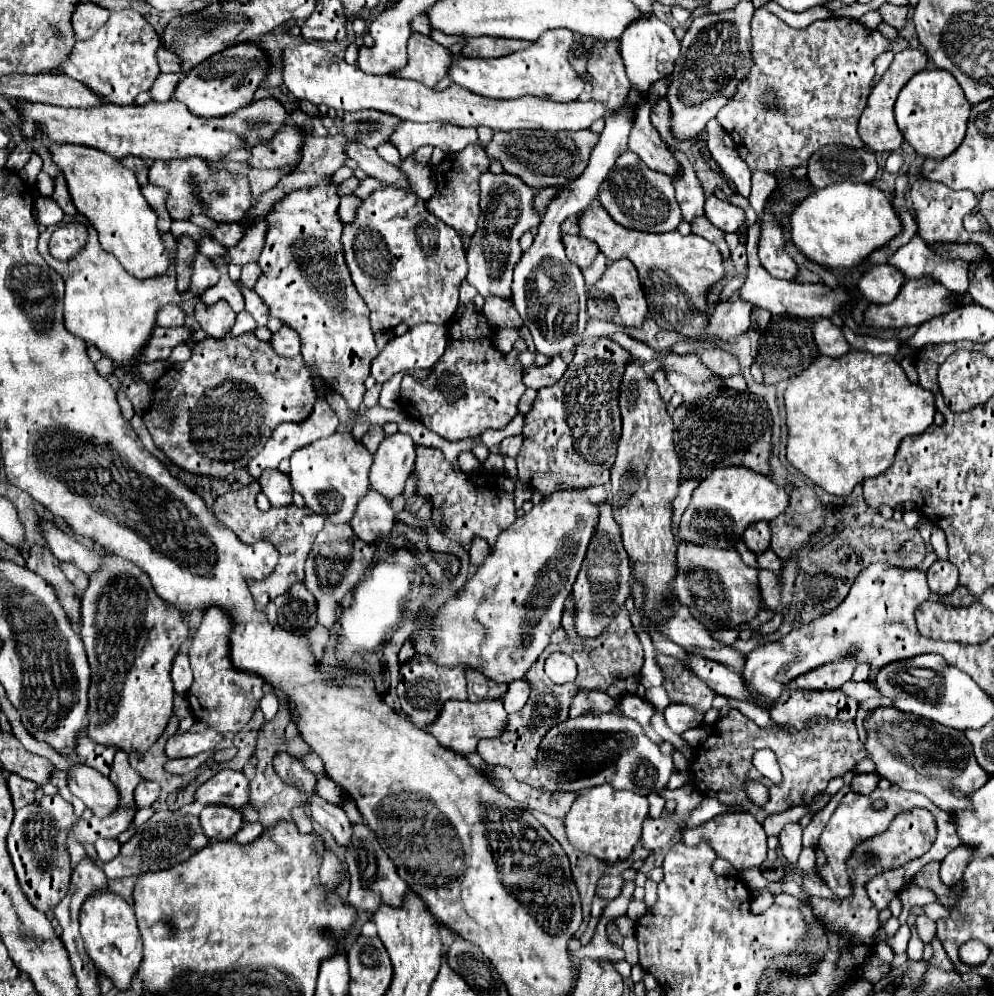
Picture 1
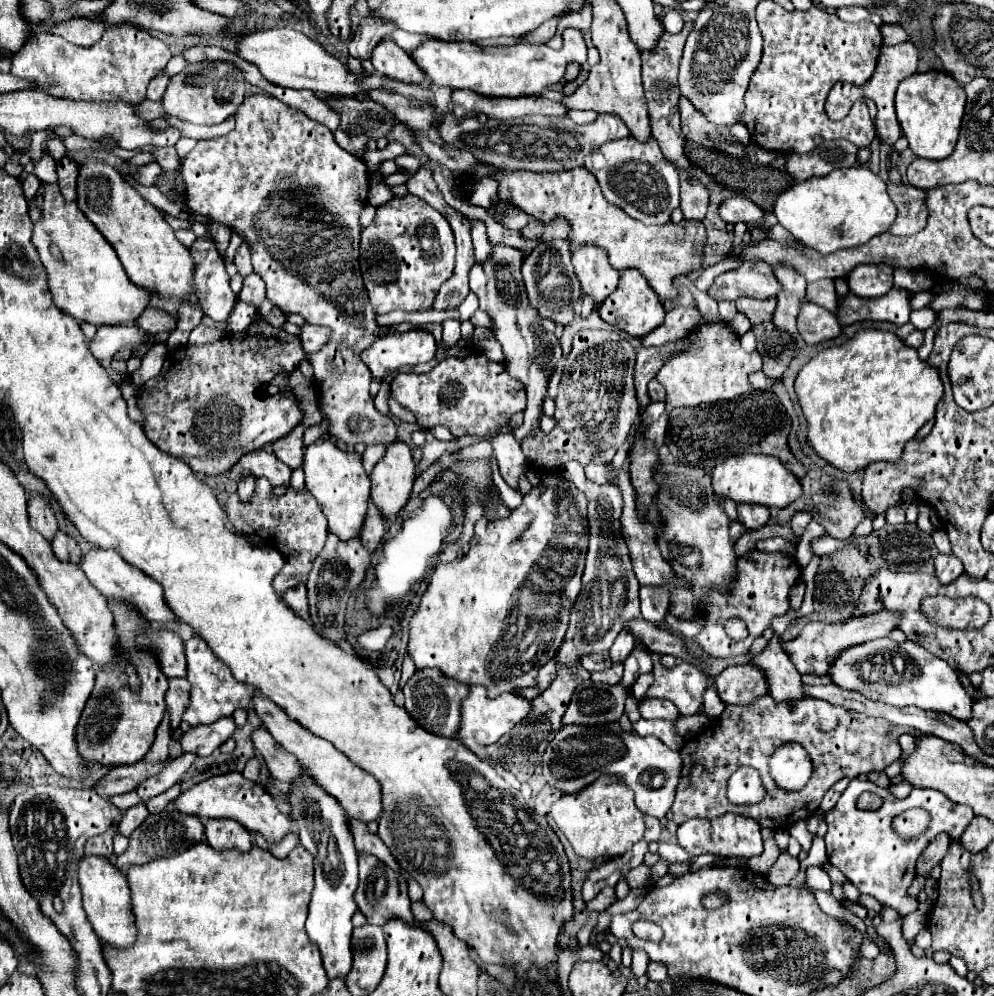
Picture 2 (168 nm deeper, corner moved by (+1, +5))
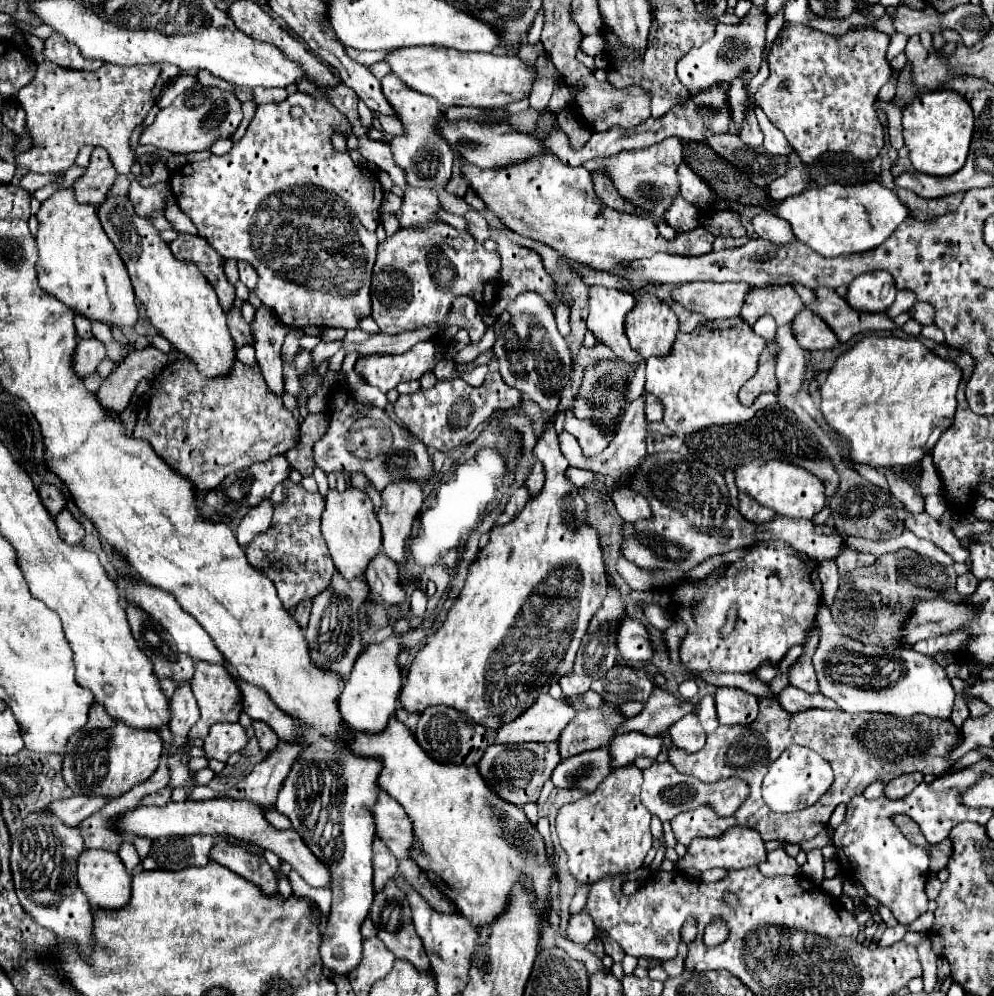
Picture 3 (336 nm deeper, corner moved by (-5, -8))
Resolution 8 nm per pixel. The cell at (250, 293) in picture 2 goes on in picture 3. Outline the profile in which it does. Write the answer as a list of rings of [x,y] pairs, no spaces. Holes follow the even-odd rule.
[[[262,307],[256,311],[256,321],[252,325],[252,335],[254,335],[254,349],[256,349],[256,359],[262,369],[266,385],[270,385],[270,391],[278,397],[284,395],[284,375],[282,375],[282,343],[290,327],[282,325],[278,321],[278,315]]]

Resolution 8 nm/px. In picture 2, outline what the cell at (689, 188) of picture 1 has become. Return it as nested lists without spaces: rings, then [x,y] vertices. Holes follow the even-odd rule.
[[[686,24],[682,28],[682,32],[678,32],[678,34],[668,34],[666,32],[658,40],[658,46],[654,48],[654,52],[644,52],[642,54],[642,82],[644,82],[644,92],[646,92],[646,98],[648,98],[652,138],[660,144],[668,162],[672,162],[678,170],[686,170],[686,172],[690,172],[690,162],[688,162],[686,152],[684,152],[686,140],[684,140],[682,130],[680,130],[680,114],[678,114],[680,90],[678,90],[676,76],[678,76],[678,64],[680,64],[682,48],[684,48],[684,42],[686,42],[686,36],[688,36],[690,30],[692,30],[692,24]]]

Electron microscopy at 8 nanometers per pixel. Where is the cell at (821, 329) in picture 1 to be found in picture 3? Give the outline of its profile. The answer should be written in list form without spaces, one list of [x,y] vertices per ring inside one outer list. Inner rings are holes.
[[[802,309],[792,321],[790,321],[792,333],[802,349],[814,351],[814,349],[832,349],[838,339],[834,331],[810,309]]]

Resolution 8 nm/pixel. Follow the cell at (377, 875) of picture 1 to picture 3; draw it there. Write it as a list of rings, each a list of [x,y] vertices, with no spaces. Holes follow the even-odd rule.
[[[392,881],[386,883],[386,889],[382,893],[376,893],[372,909],[370,909],[370,917],[378,927],[378,937],[386,943],[386,947],[396,955],[396,959],[408,961],[412,963],[418,971],[430,971],[430,961],[426,957],[422,939],[418,937],[414,923],[412,923],[412,911],[410,911],[410,903],[406,901],[404,893],[392,885]]]

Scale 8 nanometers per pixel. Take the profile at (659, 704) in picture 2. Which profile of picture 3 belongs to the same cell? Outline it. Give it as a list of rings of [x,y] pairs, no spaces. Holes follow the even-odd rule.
[[[688,713],[686,717],[678,719],[670,729],[668,735],[672,737],[672,743],[688,753],[700,751],[706,743],[706,733],[694,713]]]

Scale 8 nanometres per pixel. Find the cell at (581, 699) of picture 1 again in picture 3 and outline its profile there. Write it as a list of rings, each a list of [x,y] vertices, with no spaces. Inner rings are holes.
[[[604,705],[602,709],[580,711],[574,721],[564,729],[558,741],[560,761],[566,761],[566,757],[574,757],[590,749],[610,745],[614,737],[614,727],[622,721],[624,717],[618,715],[610,705]]]

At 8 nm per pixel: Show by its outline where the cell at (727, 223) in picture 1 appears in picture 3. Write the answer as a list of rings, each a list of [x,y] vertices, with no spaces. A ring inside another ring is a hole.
[[[762,211],[762,213],[758,213],[758,215],[752,219],[752,223],[754,223],[754,231],[756,231],[762,239],[774,241],[776,245],[788,245],[788,243],[796,241],[794,231],[790,229],[790,223],[788,223],[788,221],[782,221],[782,219],[776,217],[774,213]]]

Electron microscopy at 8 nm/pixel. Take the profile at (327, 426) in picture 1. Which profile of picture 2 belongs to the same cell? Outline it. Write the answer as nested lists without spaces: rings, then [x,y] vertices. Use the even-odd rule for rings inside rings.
[[[246,476],[238,482],[238,496],[242,500],[248,500],[252,496],[252,490],[254,490],[254,478],[252,476]]]

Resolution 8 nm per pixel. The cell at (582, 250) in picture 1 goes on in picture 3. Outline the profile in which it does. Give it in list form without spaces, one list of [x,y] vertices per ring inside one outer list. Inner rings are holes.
[[[590,287],[590,315],[588,315],[588,329],[594,333],[598,343],[612,349],[612,353],[630,367],[638,367],[644,359],[634,353],[628,343],[624,321],[626,313],[634,309],[636,299],[618,289],[606,287]]]

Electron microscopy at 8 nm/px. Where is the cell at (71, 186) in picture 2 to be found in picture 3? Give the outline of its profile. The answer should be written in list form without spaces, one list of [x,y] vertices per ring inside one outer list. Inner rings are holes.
[[[94,149],[90,165],[86,173],[74,183],[74,193],[80,203],[90,203],[90,205],[100,205],[108,193],[110,187],[116,181],[118,171],[114,169],[108,153],[104,149]]]

